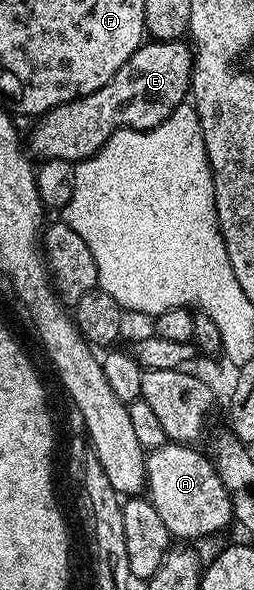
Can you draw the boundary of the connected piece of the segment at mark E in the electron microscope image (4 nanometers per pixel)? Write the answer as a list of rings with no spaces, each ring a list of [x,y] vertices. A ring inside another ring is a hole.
[[[181,41],[144,42],[102,89],[38,116],[39,124],[31,135],[32,149],[47,161],[82,161],[95,154],[117,130],[148,131],[161,125],[189,95],[193,51],[184,45]]]

